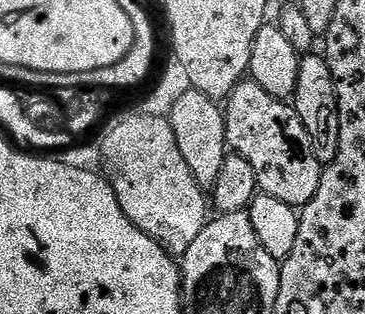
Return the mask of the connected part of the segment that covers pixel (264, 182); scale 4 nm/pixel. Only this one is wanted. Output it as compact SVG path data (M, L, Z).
M246 79L239 82L235 91L231 91L231 95L224 102L223 110L228 148L251 163L258 190L267 195L275 195L275 199L283 199L283 203L288 205L305 206L319 191L323 166L315 155L311 135L307 135L307 127L303 127L303 119L299 119L292 104L275 95L267 95L267 91L263 91L263 87L256 85L252 79Z

